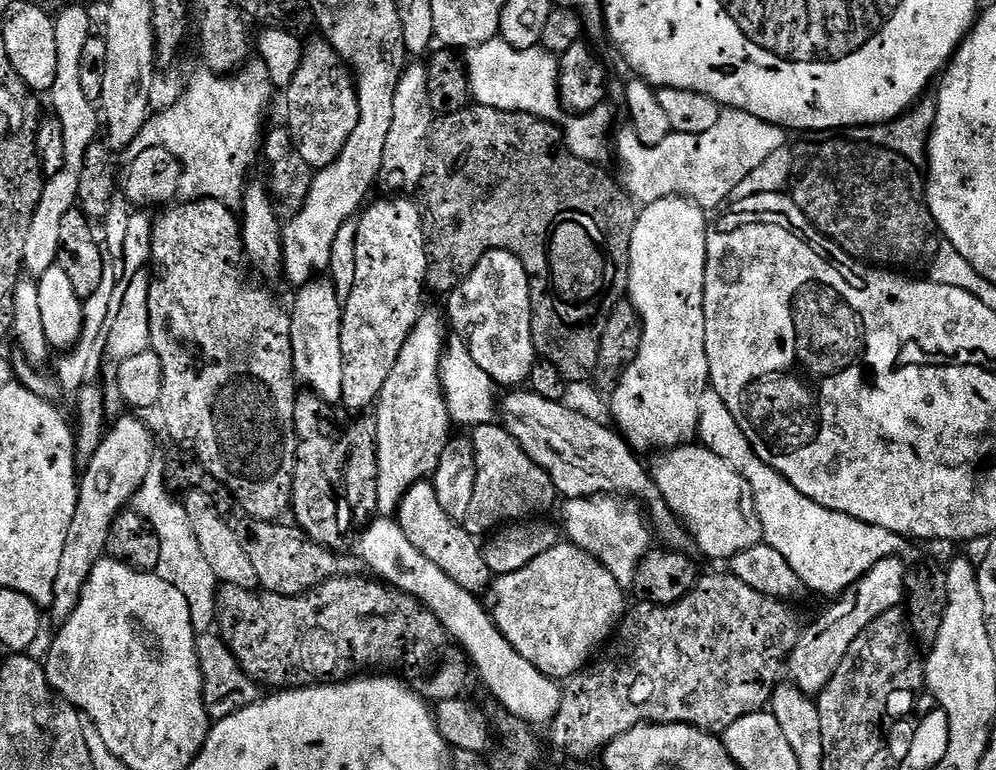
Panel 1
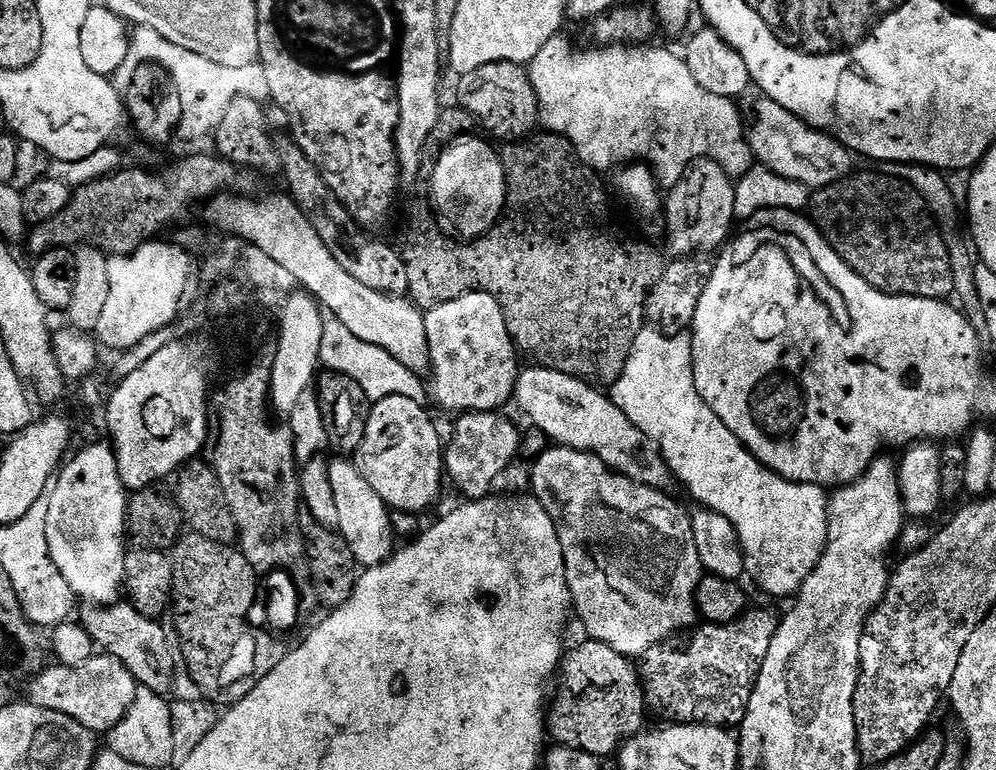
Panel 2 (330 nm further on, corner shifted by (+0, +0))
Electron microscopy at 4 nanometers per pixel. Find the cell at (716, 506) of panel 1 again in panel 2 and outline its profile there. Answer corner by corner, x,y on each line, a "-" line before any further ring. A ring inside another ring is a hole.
528,366
525,372
523,369
516,377
514,400
515,403
520,403
521,410
532,419
533,426
538,431
545,432
552,439
549,441
553,445
573,448
579,452
589,452
591,456
597,456
613,472
619,472
620,475
651,488
664,490
669,487
668,483
673,483
674,477
669,472
656,445
646,439
642,430
638,430
634,422
630,422
630,418
626,418
623,410
601,389
593,388
592,385
578,378
555,372
549,368

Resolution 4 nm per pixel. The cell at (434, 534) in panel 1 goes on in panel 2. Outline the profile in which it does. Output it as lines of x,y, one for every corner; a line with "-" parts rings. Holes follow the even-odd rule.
394,396
373,403
366,434
358,449
360,473
374,486
384,503
398,511
424,514
446,484
445,441
419,400

